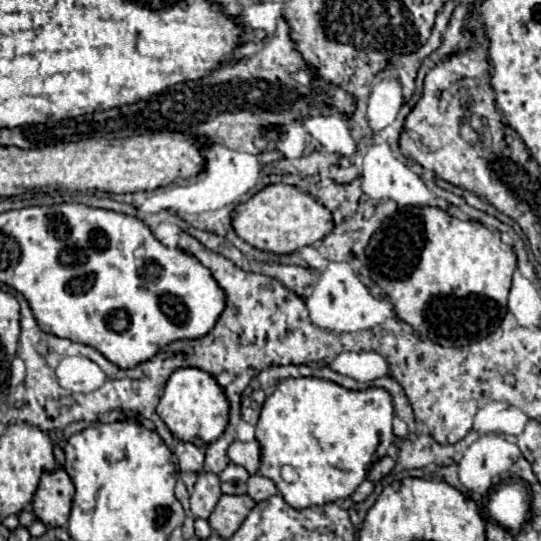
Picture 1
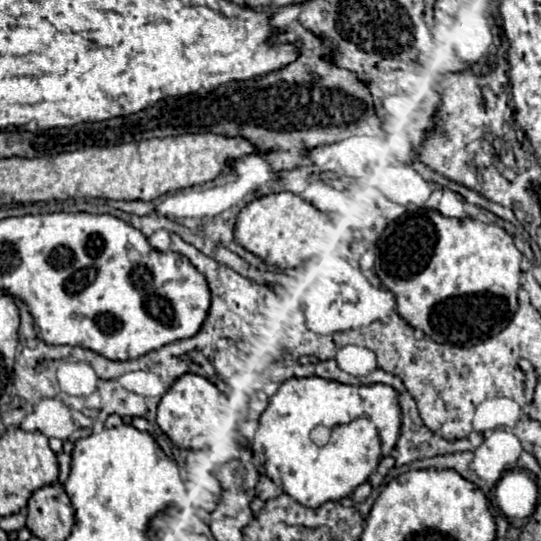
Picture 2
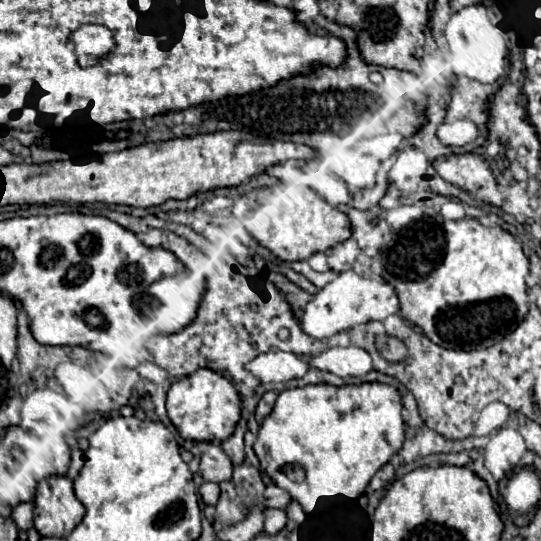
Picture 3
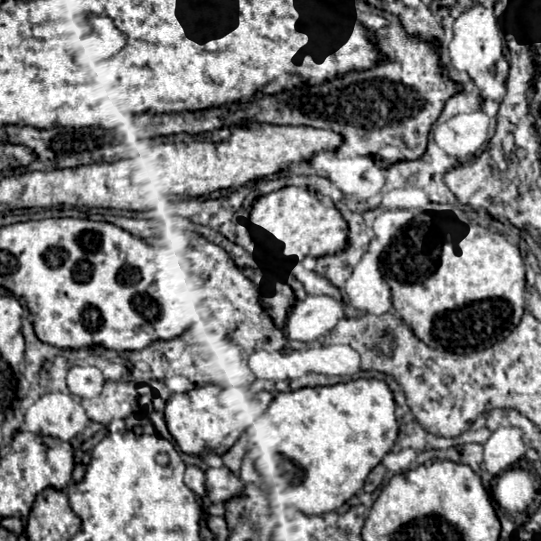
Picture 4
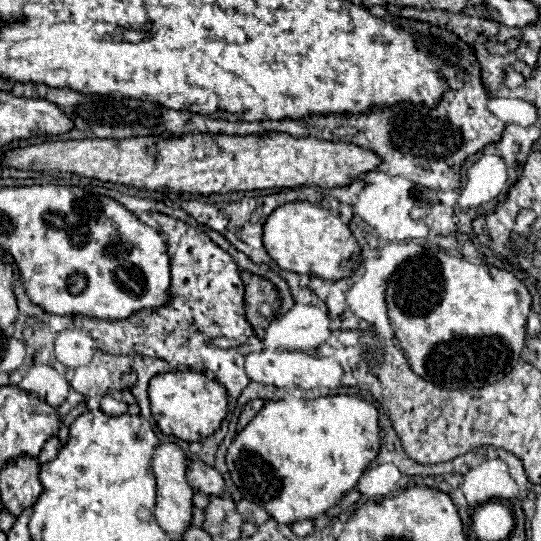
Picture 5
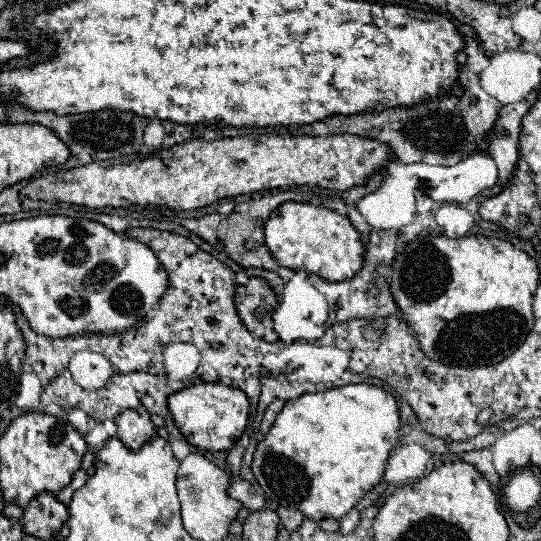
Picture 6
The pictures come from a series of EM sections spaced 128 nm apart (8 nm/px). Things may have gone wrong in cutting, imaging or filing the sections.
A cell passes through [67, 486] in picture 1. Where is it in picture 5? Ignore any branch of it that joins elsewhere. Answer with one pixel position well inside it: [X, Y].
[18, 484]

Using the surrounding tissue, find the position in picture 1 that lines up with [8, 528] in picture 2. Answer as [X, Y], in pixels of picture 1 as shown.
[11, 523]

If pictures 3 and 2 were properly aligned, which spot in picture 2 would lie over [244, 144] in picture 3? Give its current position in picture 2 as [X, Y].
[246, 144]

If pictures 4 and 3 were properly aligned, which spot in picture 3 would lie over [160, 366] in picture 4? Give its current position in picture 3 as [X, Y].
[163, 354]

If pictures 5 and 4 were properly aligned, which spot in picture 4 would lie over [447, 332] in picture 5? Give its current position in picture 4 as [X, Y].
[452, 302]

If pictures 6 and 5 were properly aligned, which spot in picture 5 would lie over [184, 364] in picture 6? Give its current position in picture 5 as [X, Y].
[173, 352]

